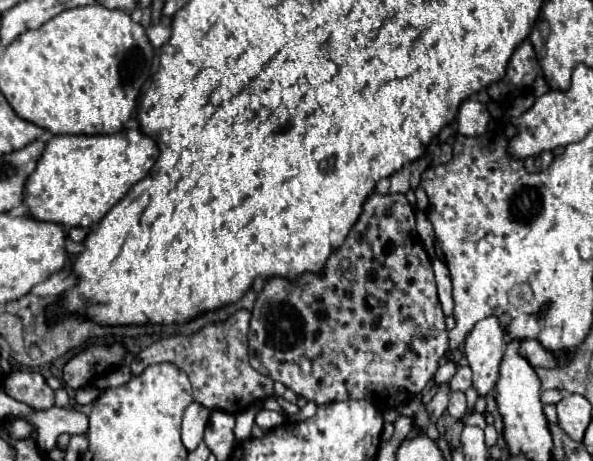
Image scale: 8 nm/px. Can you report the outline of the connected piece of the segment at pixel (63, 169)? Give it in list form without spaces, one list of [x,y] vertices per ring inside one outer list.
[[[123,129],[115,135],[55,135],[25,183],[25,203],[39,221],[95,227],[149,173],[157,157],[157,143],[141,129]]]

